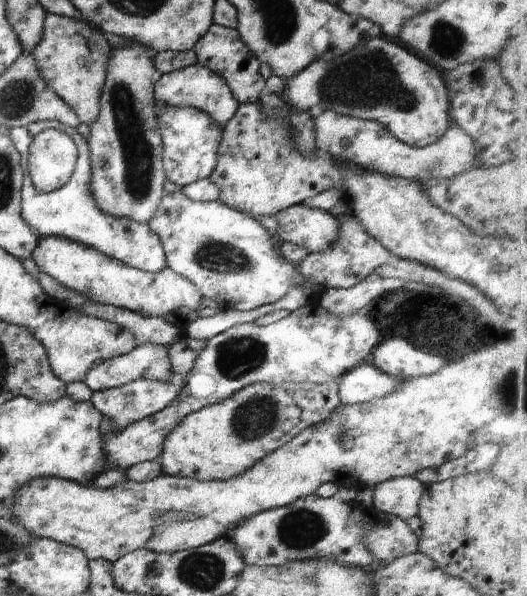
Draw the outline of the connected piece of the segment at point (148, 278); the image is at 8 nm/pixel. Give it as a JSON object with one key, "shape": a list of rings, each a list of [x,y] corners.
{"shape":[[[50,235],[38,239],[38,247],[32,253],[32,261],[42,273],[54,277],[68,289],[84,295],[92,304],[112,305],[118,309],[128,309],[145,318],[162,317],[181,332],[190,321],[198,318],[196,311],[202,305],[203,295],[198,287],[186,277],[178,275],[170,267],[158,273],[150,273],[120,263],[96,251],[94,247],[84,247],[72,239]]]}

